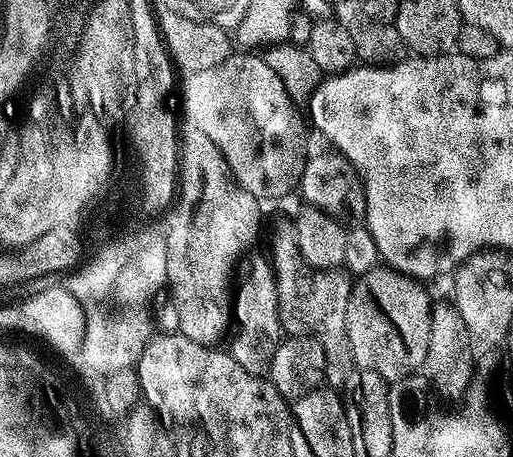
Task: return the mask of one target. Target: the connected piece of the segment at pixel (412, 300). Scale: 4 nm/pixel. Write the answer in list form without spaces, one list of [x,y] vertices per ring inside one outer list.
[[[376,265],[352,282],[351,292],[349,293],[349,309],[345,309],[345,329],[349,333],[349,349],[353,349],[356,368],[369,369],[388,381],[406,379],[407,376],[416,374],[422,368],[425,352],[429,349],[429,317],[431,316],[431,304],[433,302],[432,296],[427,296],[427,291],[423,287],[426,286],[420,280],[411,279],[408,275],[402,275],[400,271],[395,271],[386,265]]]

